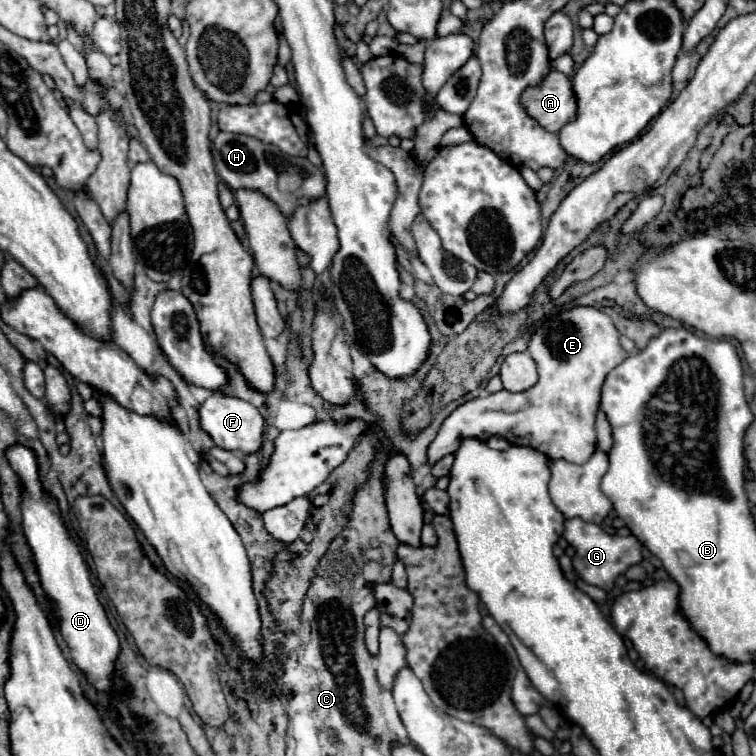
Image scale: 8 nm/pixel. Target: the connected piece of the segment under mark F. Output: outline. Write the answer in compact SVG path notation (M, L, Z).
M214 392L198 410L202 430L212 438L218 448L224 450L240 450L242 454L252 454L262 444L264 432L264 418L260 416L258 408L246 400L224 396L222 392Z

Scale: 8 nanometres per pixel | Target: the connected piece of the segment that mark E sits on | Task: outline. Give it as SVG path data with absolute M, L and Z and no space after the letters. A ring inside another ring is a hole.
M574 306L570 310L552 314L542 320L542 324L534 328L530 342L528 342L528 352L534 358L538 366L538 382L524 390L524 392L494 392L488 396L480 396L474 400L468 400L460 404L440 426L436 438L428 446L428 464L434 466L442 456L454 454L456 446L460 444L460 438L480 438L488 440L490 436L502 436L514 446L530 446L534 450L540 450L548 458L564 458L568 462L586 462L592 452L596 450L596 412L600 406L600 390L610 374L618 364L622 364L630 354L620 346L618 342L620 332L612 324L610 316L600 312L594 306Z

